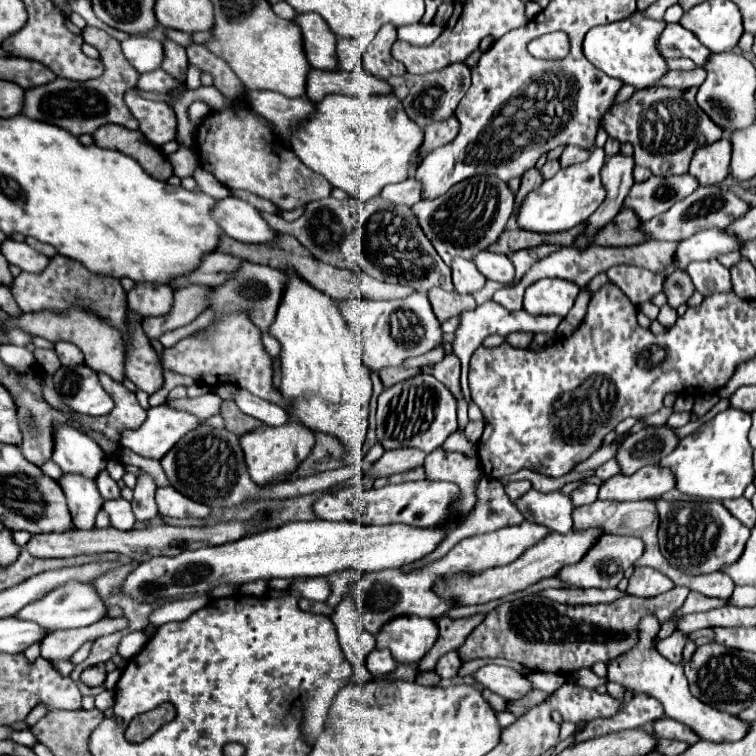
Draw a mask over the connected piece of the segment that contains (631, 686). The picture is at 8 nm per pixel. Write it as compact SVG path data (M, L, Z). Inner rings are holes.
M652 614L644 616L638 622L638 642L628 652L624 652L618 658L612 658L608 662L606 680L622 684L624 690L632 692L632 696L644 692L644 694L656 698L664 706L664 716L668 716L668 718L672 718L676 722L680 720L680 724L686 724L688 728L698 732L698 736L704 738L704 740L730 742L730 740L740 740L742 736L746 736L750 724L744 724L740 718L728 716L728 714L724 714L724 712L720 712L716 708L710 708L708 704L700 702L698 698L694 698L690 694L686 676L682 672L682 664L672 664L664 656L660 656L660 652L656 650L658 632L660 632L658 618L652 616Z

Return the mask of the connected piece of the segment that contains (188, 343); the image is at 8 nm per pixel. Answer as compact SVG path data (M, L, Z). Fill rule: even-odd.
M232 314L226 316L216 328L212 328L206 338L202 336L190 336L180 340L176 346L164 350L164 368L190 376L200 384L210 384L212 380L234 384L240 388L246 388L248 392L269 400L288 410L288 402L282 397L272 382L272 361L269 358L261 341L261 332L250 322L246 314ZM260 364L263 364L260 376Z

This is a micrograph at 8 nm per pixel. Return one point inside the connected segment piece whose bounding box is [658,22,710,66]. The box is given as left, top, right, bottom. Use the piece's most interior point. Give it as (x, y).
(675, 41)

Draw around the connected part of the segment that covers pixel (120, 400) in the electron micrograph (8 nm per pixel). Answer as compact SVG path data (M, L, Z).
M100 374L100 382L103 388L112 392L114 398L114 410L106 416L76 416L82 426L88 426L92 430L104 432L108 438L118 442L120 430L124 428L138 428L146 420L146 410L138 404L138 398L134 392L130 392L122 382L116 382L108 378L106 374Z

